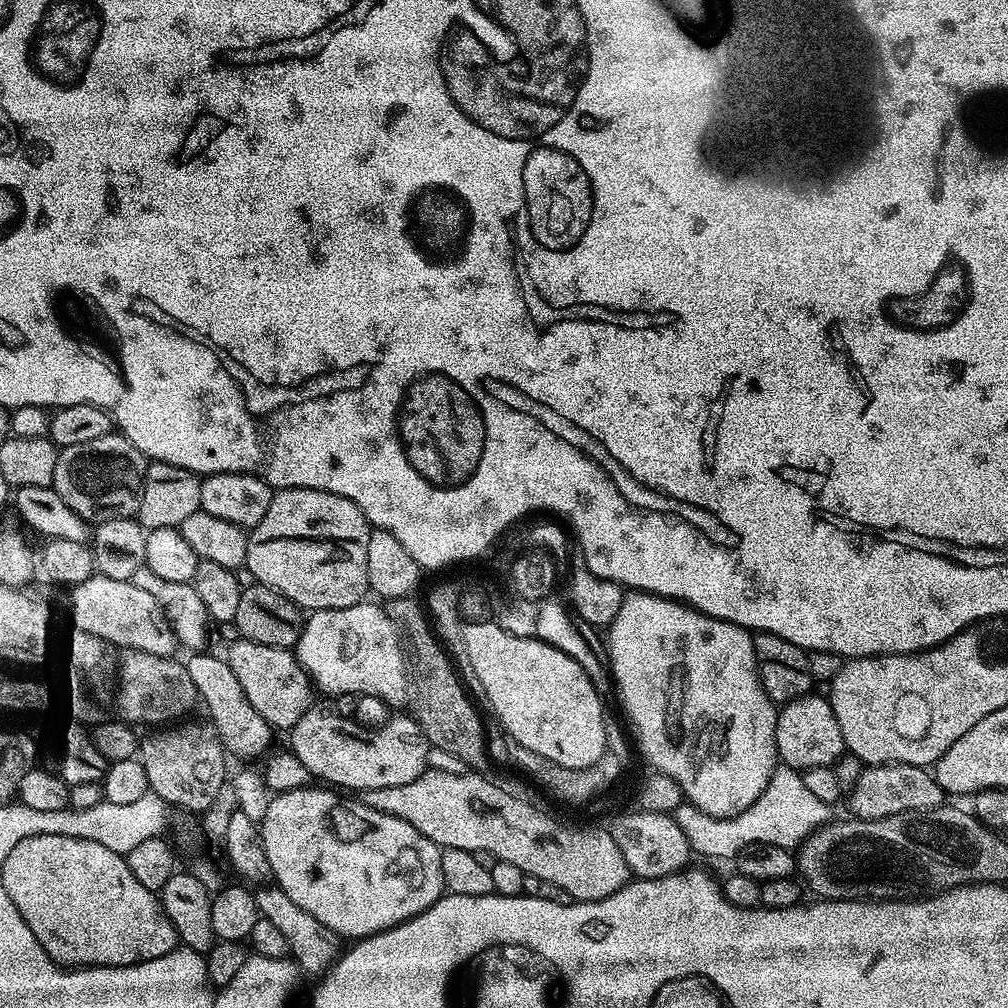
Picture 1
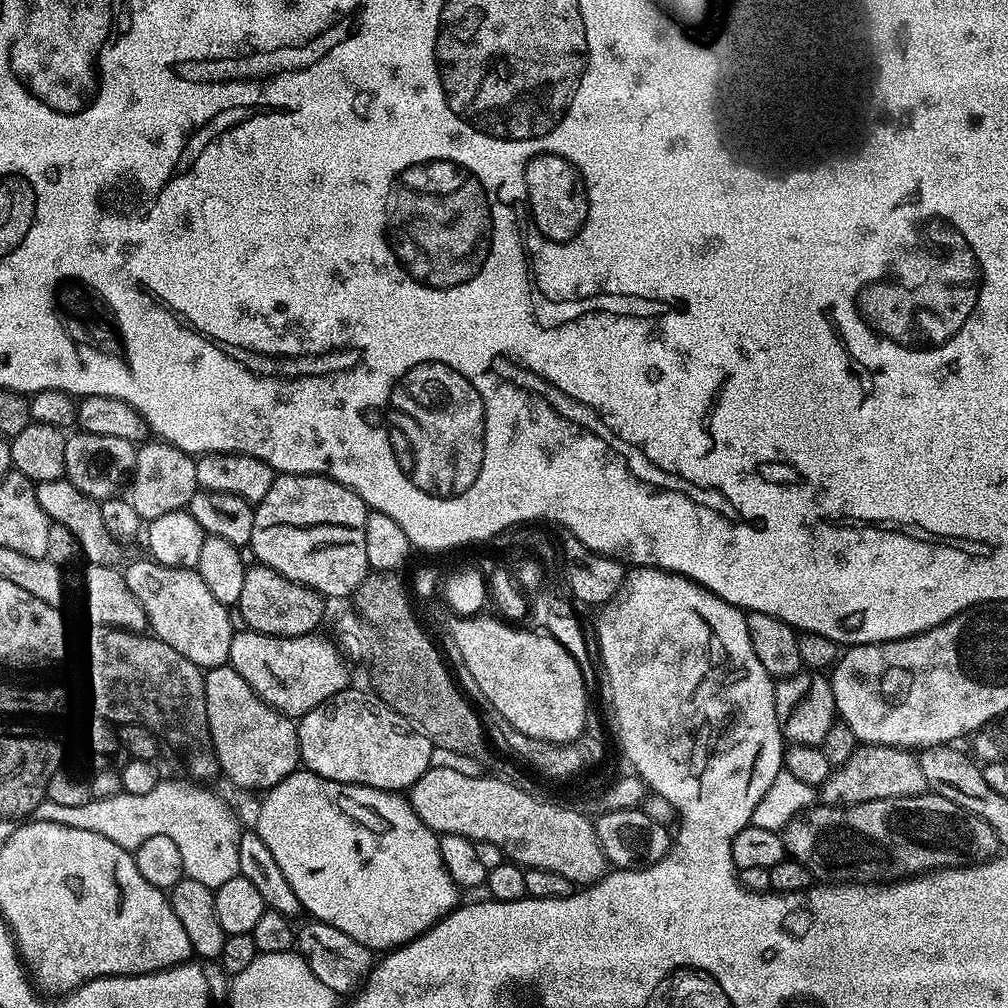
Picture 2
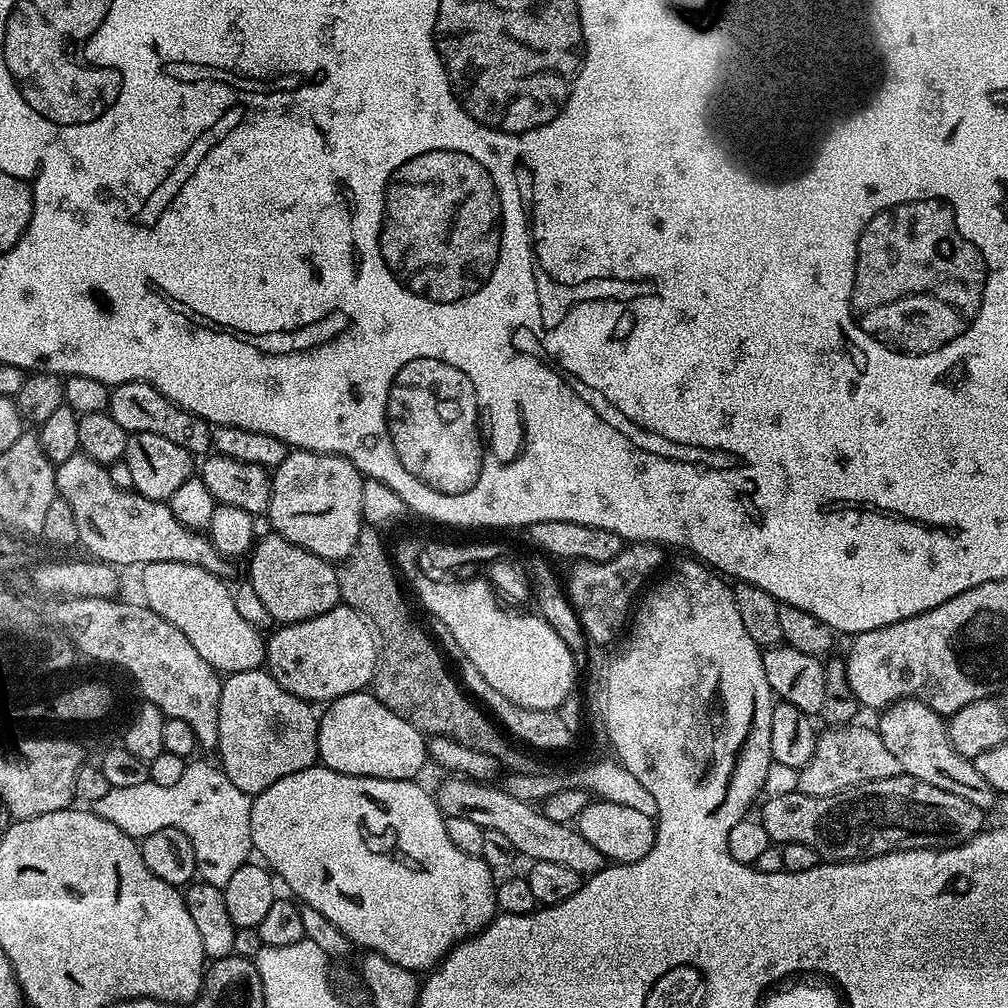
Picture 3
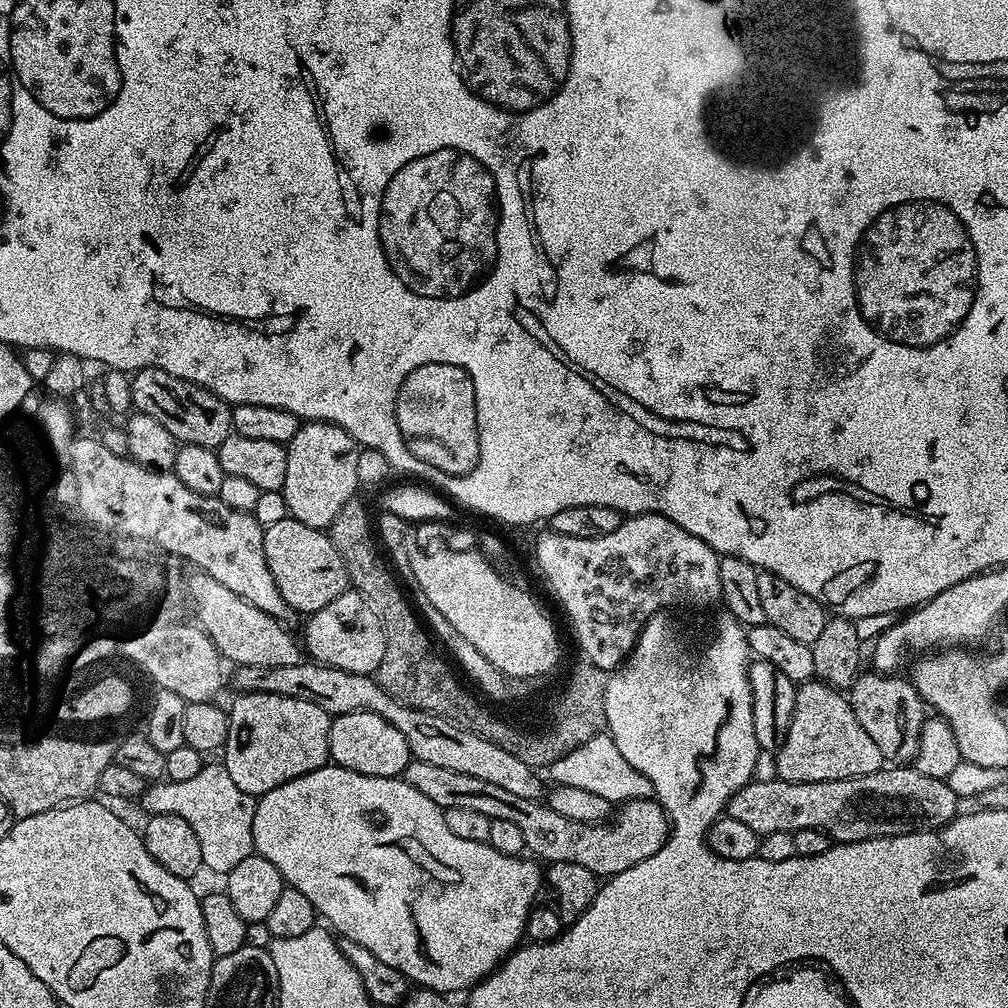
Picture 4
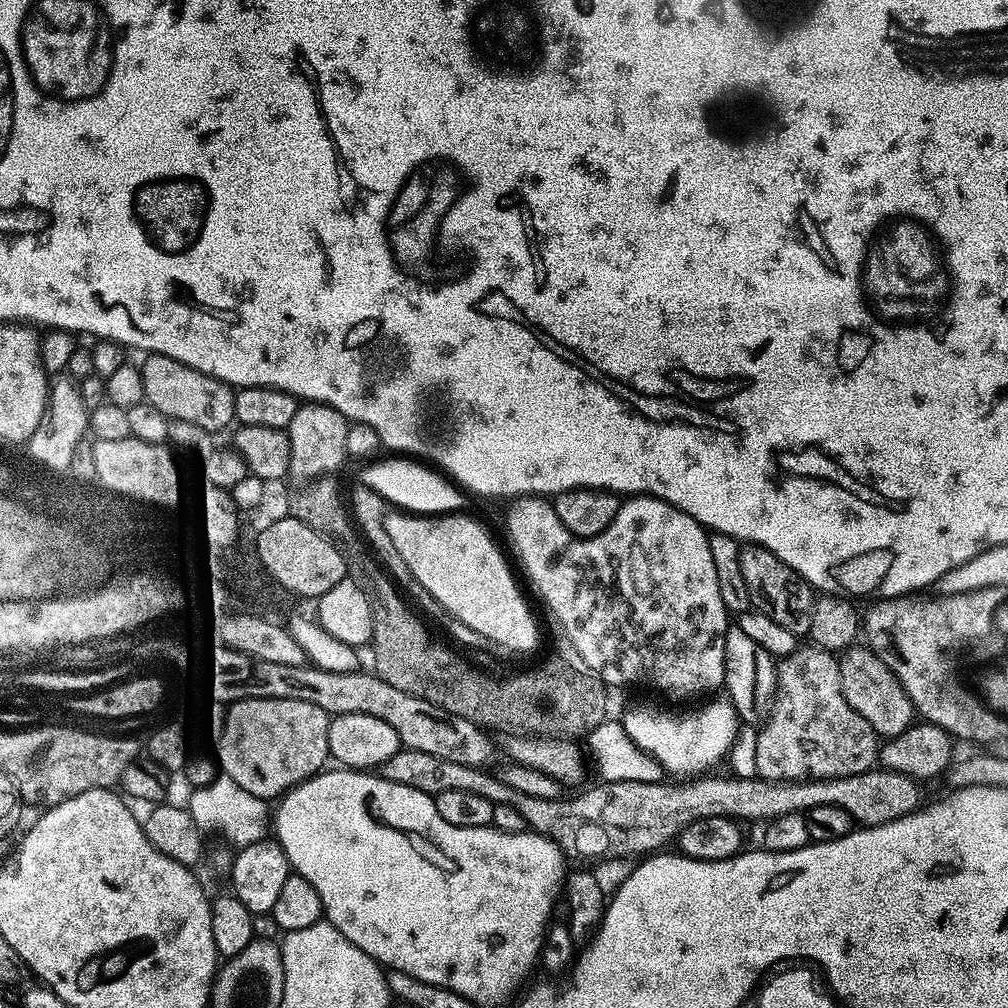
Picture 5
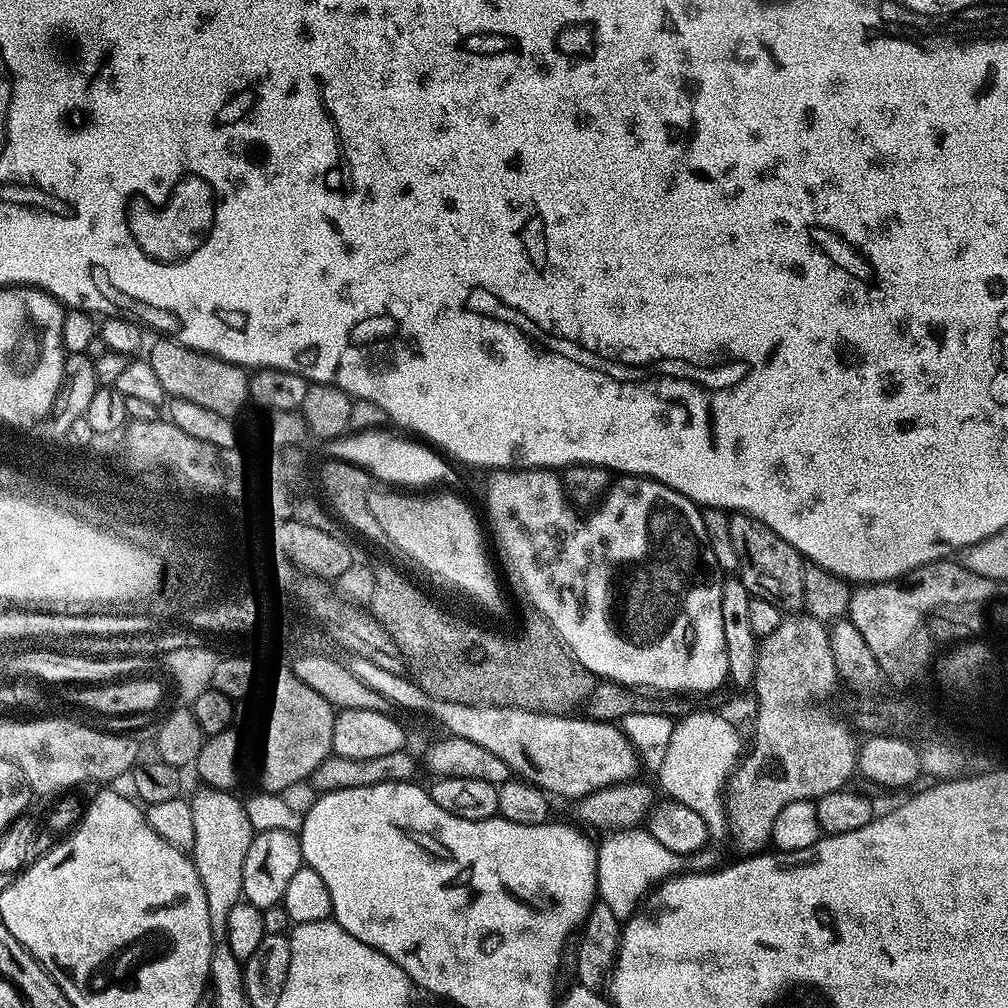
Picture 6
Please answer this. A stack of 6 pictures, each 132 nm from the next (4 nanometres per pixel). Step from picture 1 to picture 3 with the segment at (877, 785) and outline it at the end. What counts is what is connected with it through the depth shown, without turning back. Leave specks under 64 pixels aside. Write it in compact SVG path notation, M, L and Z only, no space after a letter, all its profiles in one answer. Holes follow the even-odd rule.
M853 722L845 727L829 727L824 731L819 733L814 758L799 769L798 790L802 794L833 796L859 784L901 775L897 759L886 750L875 727L863 728L860 722Z

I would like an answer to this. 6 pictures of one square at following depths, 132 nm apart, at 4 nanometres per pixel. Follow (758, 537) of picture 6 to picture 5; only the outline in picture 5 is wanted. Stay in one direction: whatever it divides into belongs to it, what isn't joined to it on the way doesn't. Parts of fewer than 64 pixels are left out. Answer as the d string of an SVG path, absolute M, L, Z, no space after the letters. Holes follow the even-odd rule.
M744 544L740 549L740 561L742 579L746 582L746 590L750 590L752 608L768 615L769 618L774 618L774 622L790 630L790 634L797 638L807 637L811 630L811 618L817 599L812 585L807 584L793 568L786 566L782 558L757 544Z

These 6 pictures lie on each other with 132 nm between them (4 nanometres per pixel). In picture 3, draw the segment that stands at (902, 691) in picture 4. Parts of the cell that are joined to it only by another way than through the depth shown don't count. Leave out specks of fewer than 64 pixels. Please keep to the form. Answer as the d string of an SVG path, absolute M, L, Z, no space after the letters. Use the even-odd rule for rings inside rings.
M910 698L895 701L879 716L881 718L876 724L877 732L885 743L886 750L894 755L905 775L918 778L930 786L949 790L985 810L997 805L996 790L985 782L982 774L978 773L975 763L954 748L949 740L947 723L939 712L921 700Z

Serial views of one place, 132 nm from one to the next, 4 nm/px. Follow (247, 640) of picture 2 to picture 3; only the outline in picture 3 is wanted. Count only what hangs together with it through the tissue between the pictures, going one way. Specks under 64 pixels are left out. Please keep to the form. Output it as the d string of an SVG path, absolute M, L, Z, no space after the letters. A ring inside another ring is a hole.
M341 602L335 608L326 610L326 614L318 614L318 618L286 624L275 630L277 632L272 637L268 636L266 640L266 671L275 678L278 686L282 686L290 694L309 702L331 702L346 694L365 691L371 685L372 676L376 672L378 641L363 612L357 612Z

